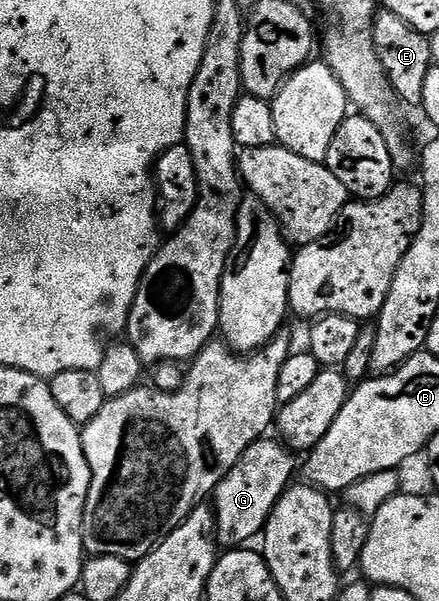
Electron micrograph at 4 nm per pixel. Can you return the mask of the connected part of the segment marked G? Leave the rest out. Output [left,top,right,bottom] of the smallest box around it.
[214,438,298,550]

